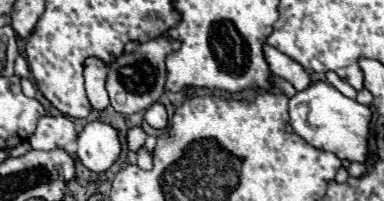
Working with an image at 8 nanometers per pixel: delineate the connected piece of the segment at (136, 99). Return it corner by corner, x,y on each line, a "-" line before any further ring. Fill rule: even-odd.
164,38
148,40
138,46
132,54
122,52
110,66
108,66
108,78
106,78
106,90
110,96
110,106
116,112
122,114
134,114
140,110
146,110
150,104
160,100
164,92
164,82
166,82
166,56
174,50
178,50
178,42
168,42

